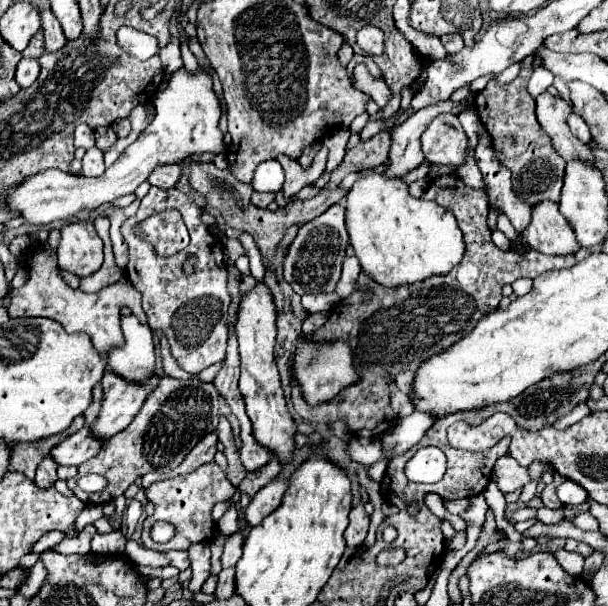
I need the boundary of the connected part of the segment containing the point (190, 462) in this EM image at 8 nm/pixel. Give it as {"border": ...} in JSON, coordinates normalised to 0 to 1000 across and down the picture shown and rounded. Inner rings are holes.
{"border":[[[345,715],[339,718],[309,751],[306,757],[293,767],[293,784],[303,784],[303,781],[316,781],[319,774],[326,774],[329,767],[342,764],[342,761],[352,761],[352,751],[355,751],[355,715]]]}

